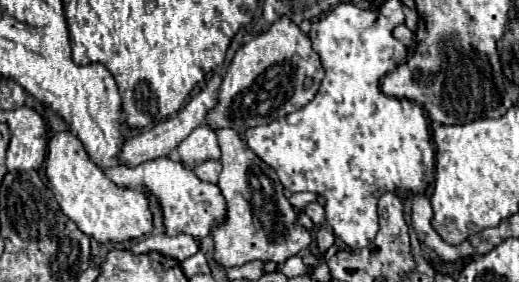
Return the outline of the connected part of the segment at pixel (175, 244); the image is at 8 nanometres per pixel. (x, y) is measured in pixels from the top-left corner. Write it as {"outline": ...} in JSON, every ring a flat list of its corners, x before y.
{"outline":[[178,234,178,236,148,236,140,242,136,242,130,248,132,254,146,254,146,252,158,252,158,254,166,254,168,258,174,258,178,262,194,256,198,252,198,242,194,236,190,234]]}

